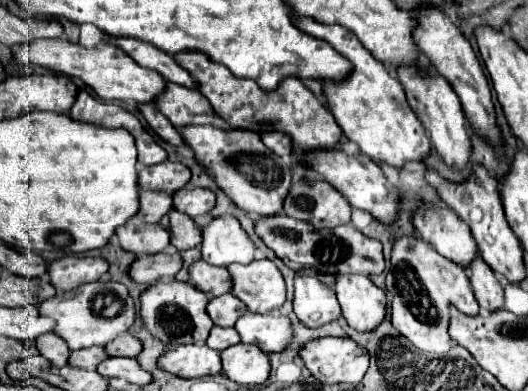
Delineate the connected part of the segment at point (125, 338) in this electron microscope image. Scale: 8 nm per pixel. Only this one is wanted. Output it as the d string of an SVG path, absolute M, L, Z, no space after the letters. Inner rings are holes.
M124 333L116 341L108 343L108 347L106 347L106 351L112 357L138 357L140 349L142 349L142 341L130 333Z

